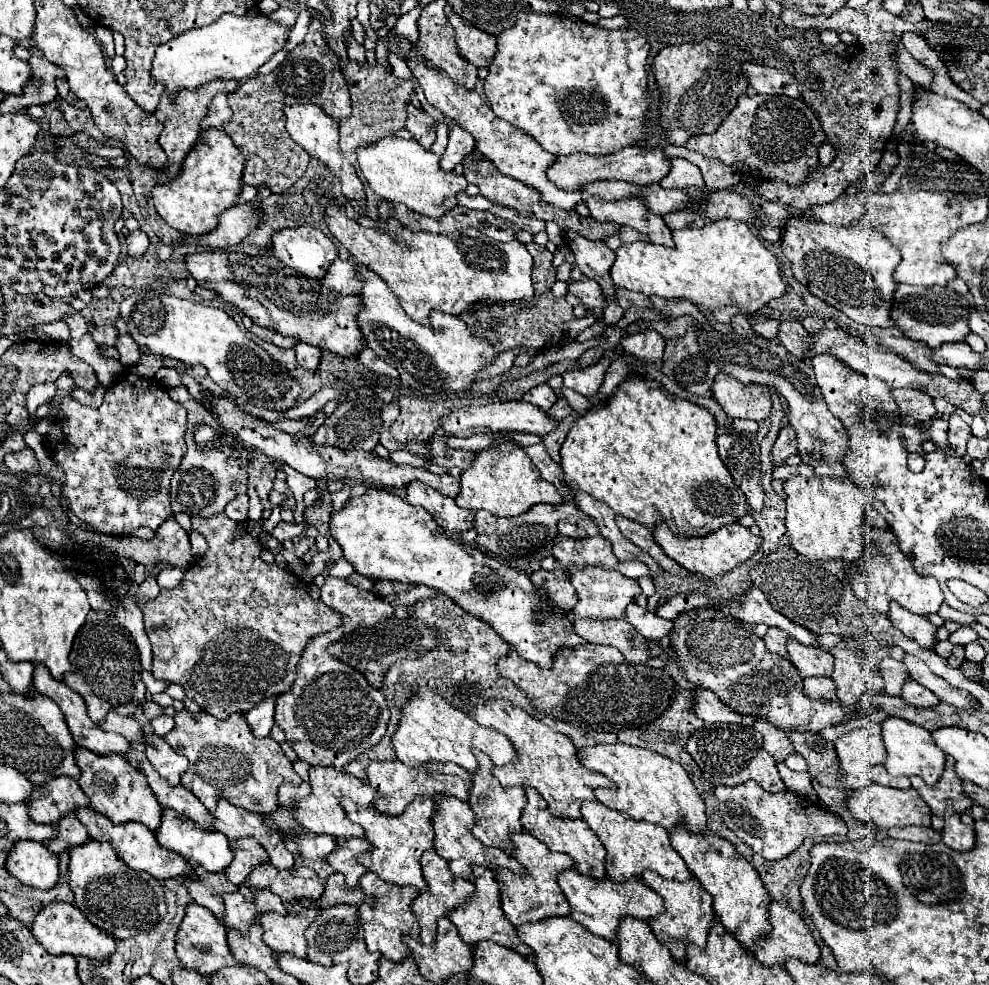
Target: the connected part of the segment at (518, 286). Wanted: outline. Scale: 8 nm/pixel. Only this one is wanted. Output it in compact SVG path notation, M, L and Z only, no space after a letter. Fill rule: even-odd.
M328 204L328 216L324 218L332 236L338 238L360 264L376 272L398 296L404 312L420 324L428 324L432 310L462 314L474 302L532 300L532 256L518 240L498 242L476 228L462 228L450 236L424 230L412 232L394 218L386 220L384 230L364 228L348 218L338 204Z

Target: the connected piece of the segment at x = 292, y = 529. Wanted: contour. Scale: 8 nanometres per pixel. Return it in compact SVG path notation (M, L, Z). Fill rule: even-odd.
M280 522L274 530L272 530L272 536L282 544L286 540L292 540L296 536L302 536L306 532L306 524L290 524L290 522Z

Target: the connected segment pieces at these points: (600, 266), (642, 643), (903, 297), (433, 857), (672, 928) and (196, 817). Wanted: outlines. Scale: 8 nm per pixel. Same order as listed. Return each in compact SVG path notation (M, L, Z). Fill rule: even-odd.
M566 232L566 244L576 256L576 266L584 276L596 280L602 286L608 302L612 302L616 288L610 278L610 268L614 264L614 250L610 250L604 240L588 240L578 232Z
M574 620L574 630L590 644L620 650L628 662L646 662L648 658L662 656L670 650L670 638L648 640L626 620Z
M898 284L890 318L906 338L928 348L940 348L946 342L962 342L968 334L968 300L952 288L916 288Z
M424 852L424 856L420 858L422 864L422 874L424 880L428 882L428 888L424 892L418 894L418 898L412 902L412 912L416 914L420 926L422 926L422 942L424 944L434 944L436 942L436 922L444 916L448 916L448 912L452 912L454 908L460 908L468 902L468 896L474 892L474 884L466 882L462 878L456 878L450 870L444 858L440 858L436 852Z
M644 872L644 884L648 888L652 888L656 894L662 896L666 912L662 916L652 918L648 924L652 928L652 932L656 934L656 938L660 942L664 942L664 946L672 952L674 960L678 964L684 964L686 960L686 946L688 944L696 944L700 948L706 948L706 938L708 932L712 928L712 920L714 920L714 910L712 910L712 896L702 890L700 882L696 878L688 880L688 882L676 882L676 880L666 880L662 876L658 876L656 872Z
M142 760L140 770L146 774L146 780L150 784L150 788L154 790L158 802L166 808L176 810L178 814L190 818L192 822L200 824L202 828L212 828L212 814L204 808L204 804L190 794L186 788L182 786L170 786L152 766L148 760Z

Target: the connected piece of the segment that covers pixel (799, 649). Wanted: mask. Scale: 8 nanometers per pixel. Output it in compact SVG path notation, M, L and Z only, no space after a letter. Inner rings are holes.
M788 638L786 642L786 650L788 650L788 660L798 668L802 678L832 674L832 654L828 650L806 646L792 638Z

